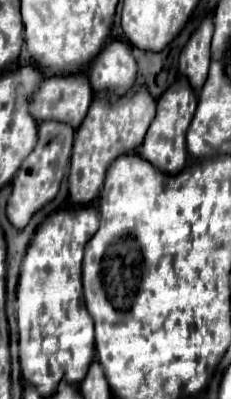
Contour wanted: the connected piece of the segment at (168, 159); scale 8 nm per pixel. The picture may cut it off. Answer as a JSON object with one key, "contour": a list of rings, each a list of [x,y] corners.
{"contour":[[[181,77],[167,93],[163,93],[157,99],[157,115],[147,131],[147,139],[143,141],[139,155],[151,161],[155,167],[159,167],[165,173],[179,173],[187,165],[187,145],[185,145],[185,135],[189,129],[189,123],[193,119],[197,107],[197,93],[191,89],[187,77]]]}

